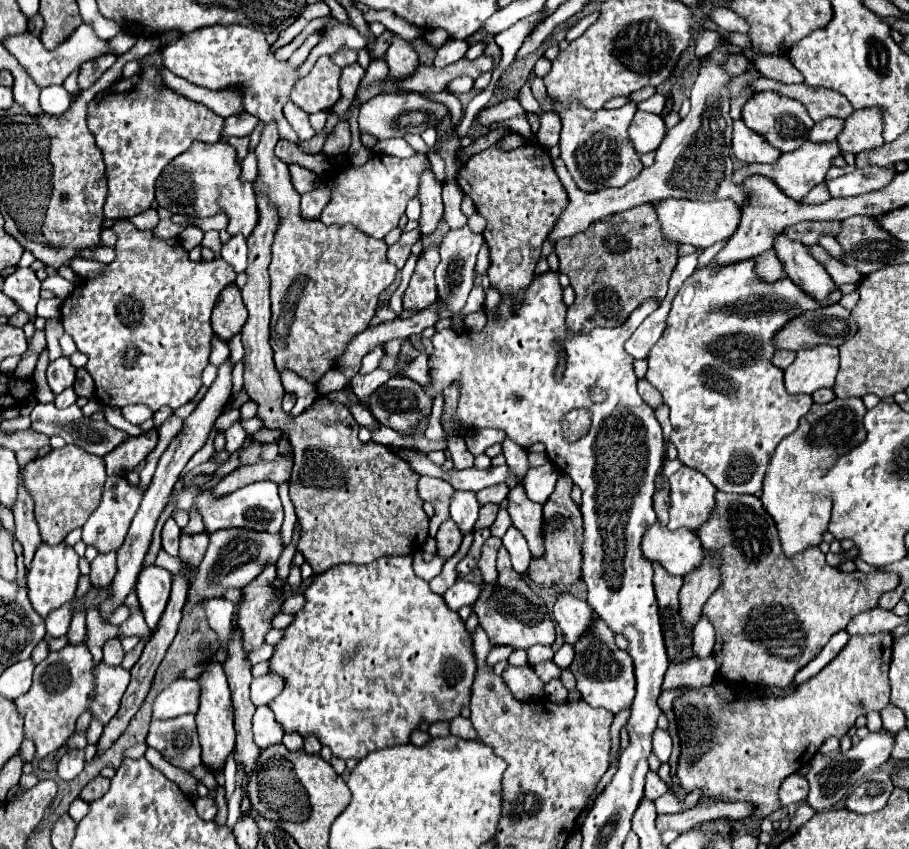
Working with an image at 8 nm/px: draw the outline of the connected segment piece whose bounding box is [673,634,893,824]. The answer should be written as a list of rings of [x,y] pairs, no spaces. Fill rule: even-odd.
[[[875,634],[875,636],[851,636],[849,644],[837,654],[835,660],[831,660],[817,676],[813,676],[811,680],[799,684],[795,688],[793,694],[789,696],[769,696],[769,698],[733,698],[733,700],[723,700],[713,686],[705,686],[705,688],[687,688],[685,692],[679,694],[679,698],[675,698],[673,702],[673,712],[675,712],[675,720],[677,720],[677,732],[679,732],[679,742],[681,742],[681,756],[679,756],[679,762],[677,762],[677,778],[679,778],[679,786],[689,794],[689,792],[695,792],[695,790],[701,790],[701,798],[711,798],[711,800],[721,800],[721,802],[749,802],[753,804],[753,812],[751,816],[743,818],[741,822],[743,824],[749,824],[749,822],[757,822],[757,820],[763,820],[765,816],[773,814],[775,810],[781,808],[781,802],[779,802],[779,786],[781,782],[791,776],[793,772],[797,770],[803,770],[811,760],[813,756],[817,754],[819,746],[829,738],[829,736],[835,736],[835,738],[841,738],[847,734],[847,730],[855,724],[855,720],[861,716],[861,714],[867,714],[867,712],[873,712],[873,710],[883,710],[887,704],[889,704],[889,680],[887,680],[887,668],[891,664],[891,648],[893,648],[893,638],[891,634]]]

